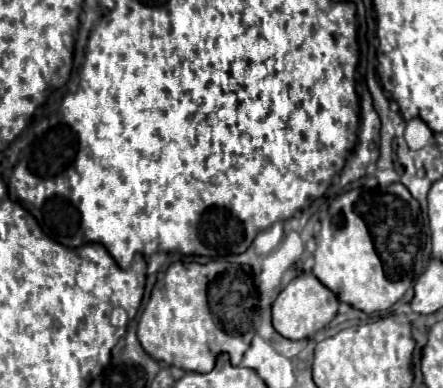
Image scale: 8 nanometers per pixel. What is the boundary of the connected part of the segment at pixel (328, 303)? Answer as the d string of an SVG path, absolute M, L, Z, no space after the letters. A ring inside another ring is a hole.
M299 274L273 302L273 328L289 340L303 340L325 328L337 314L339 300L313 274Z

